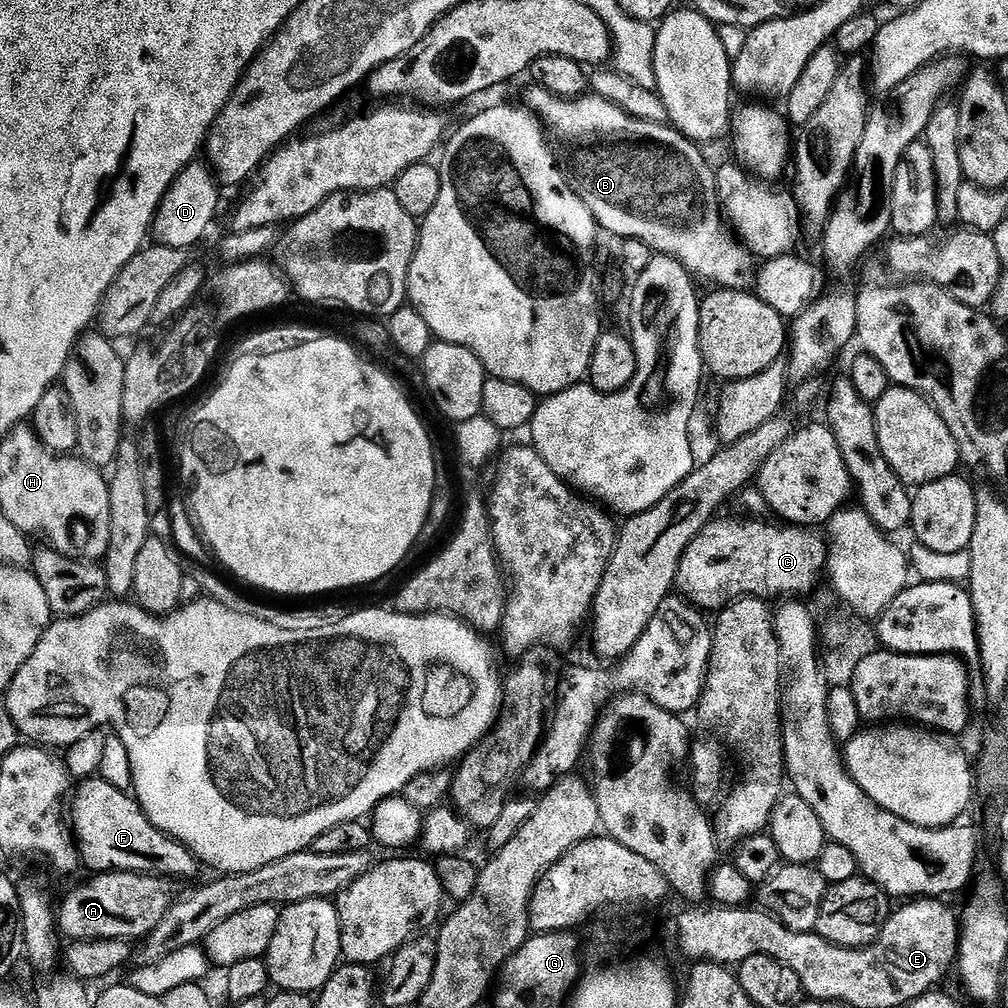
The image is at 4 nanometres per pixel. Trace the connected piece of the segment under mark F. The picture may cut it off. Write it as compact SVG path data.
M89 778L83 781L83 783L81 783L77 788L80 789L78 789L77 792L75 789L70 796L70 832L74 837L76 850L80 853L81 865L83 865L85 869L88 867L90 870L88 871L89 873L133 872L140 873L143 876L156 876L161 878L175 878L174 876L192 876L195 874L196 867L198 867L198 861L195 854L193 854L185 844L179 844L174 837L166 835L162 830L158 830L158 826L154 826L154 822L150 822L150 818L147 814L140 809L140 803L136 801L135 795L118 790L114 786L110 786L110 782L106 782L99 778Z

